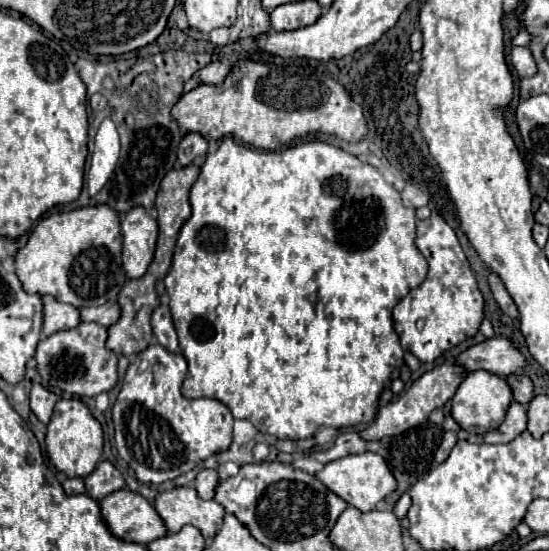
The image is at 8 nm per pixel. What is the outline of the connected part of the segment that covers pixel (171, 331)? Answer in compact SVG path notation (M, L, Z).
M159 305L153 311L151 317L151 327L153 327L153 335L157 339L157 343L161 343L163 347L167 347L167 351L171 353L179 353L179 343L177 343L177 333L173 327L173 319L169 313L169 305Z

